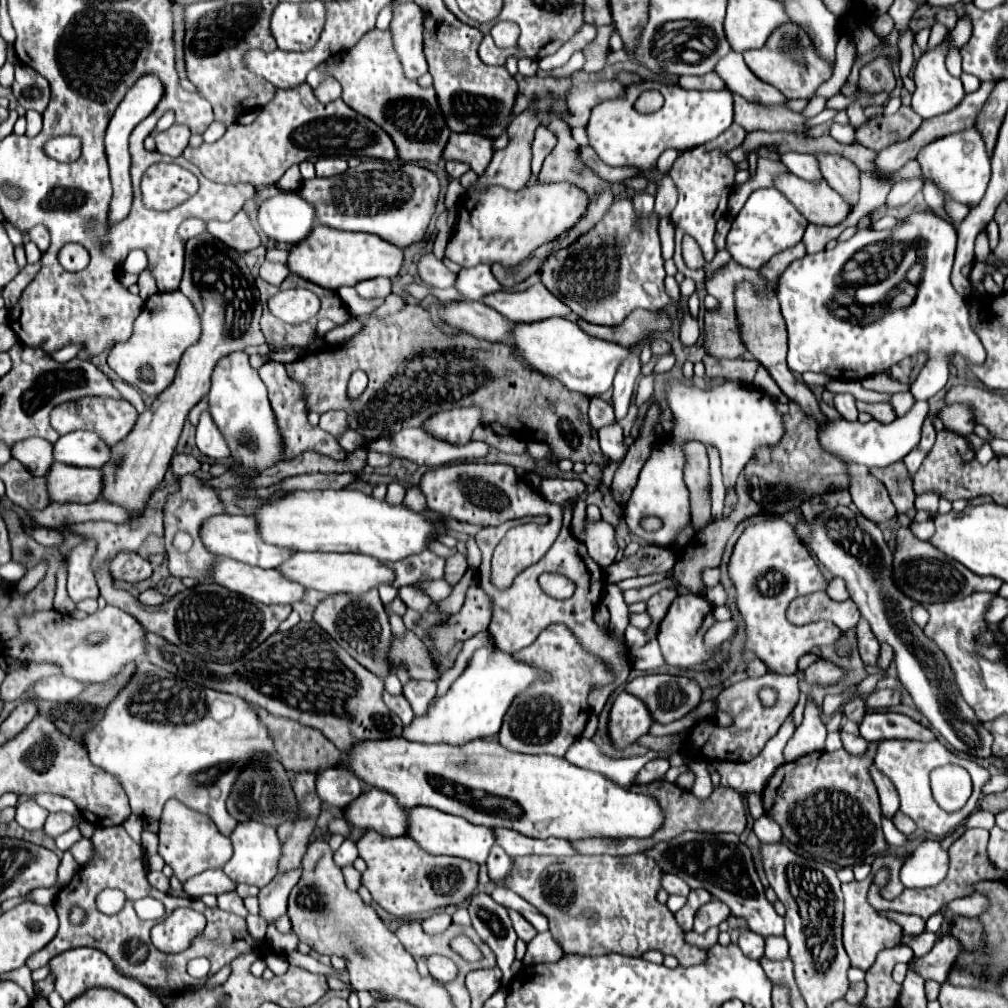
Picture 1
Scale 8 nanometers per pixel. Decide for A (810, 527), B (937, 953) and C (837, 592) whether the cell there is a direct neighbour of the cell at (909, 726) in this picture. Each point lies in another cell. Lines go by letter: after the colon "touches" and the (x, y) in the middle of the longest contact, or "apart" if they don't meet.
A: touches (934, 730)
B: apart
C: apart

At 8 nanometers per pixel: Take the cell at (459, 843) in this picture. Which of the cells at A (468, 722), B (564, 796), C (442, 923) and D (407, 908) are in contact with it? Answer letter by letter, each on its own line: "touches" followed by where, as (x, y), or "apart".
A: apart
B: touches (453, 814)
C: apart
D: touches (440, 855)

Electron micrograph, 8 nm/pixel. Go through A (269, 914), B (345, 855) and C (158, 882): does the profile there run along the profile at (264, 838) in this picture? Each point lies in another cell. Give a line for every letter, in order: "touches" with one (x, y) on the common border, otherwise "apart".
A: touches (268, 882)
B: apart
C: apart

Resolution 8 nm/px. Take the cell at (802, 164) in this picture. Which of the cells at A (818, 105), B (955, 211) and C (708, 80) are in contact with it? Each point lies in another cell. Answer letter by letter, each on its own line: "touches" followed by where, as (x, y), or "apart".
A: apart
B: apart
C: apart

